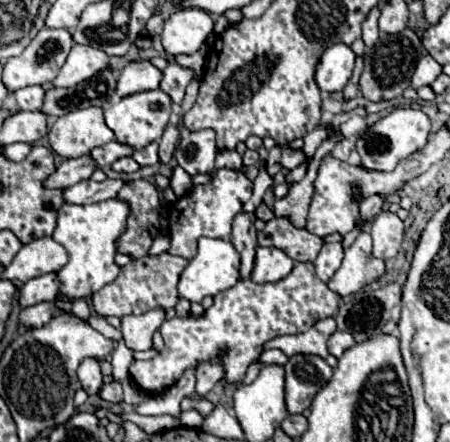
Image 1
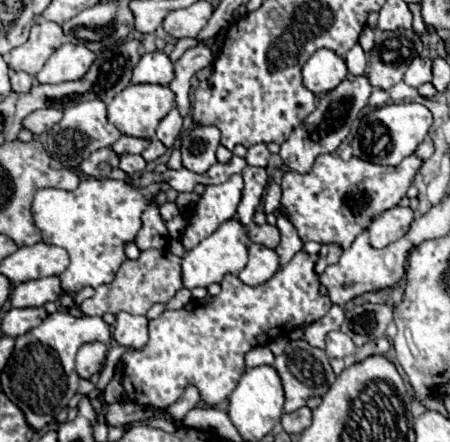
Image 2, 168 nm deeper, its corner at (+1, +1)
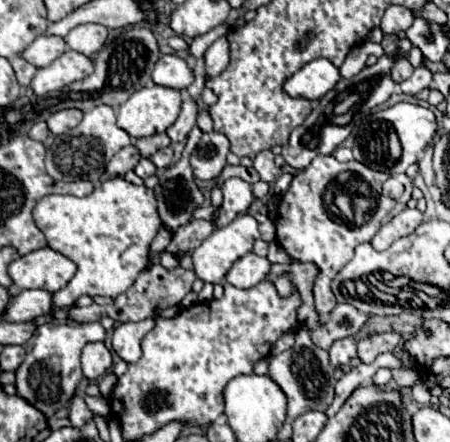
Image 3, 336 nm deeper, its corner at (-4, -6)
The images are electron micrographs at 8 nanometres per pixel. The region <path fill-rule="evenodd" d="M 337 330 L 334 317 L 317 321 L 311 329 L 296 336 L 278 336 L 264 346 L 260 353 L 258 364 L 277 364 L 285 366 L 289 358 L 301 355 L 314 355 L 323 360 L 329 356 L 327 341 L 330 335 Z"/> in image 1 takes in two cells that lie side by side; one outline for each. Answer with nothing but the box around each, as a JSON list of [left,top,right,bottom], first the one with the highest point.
[[264,317,337,360],[258,348,289,366]]

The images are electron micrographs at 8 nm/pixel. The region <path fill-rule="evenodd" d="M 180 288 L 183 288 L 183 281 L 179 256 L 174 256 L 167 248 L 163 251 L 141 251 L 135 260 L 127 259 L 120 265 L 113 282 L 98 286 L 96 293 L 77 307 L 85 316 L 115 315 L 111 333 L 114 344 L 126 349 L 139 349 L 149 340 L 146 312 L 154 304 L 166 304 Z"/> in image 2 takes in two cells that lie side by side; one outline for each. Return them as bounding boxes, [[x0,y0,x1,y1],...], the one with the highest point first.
[[77,248,183,317],[112,312,149,349]]

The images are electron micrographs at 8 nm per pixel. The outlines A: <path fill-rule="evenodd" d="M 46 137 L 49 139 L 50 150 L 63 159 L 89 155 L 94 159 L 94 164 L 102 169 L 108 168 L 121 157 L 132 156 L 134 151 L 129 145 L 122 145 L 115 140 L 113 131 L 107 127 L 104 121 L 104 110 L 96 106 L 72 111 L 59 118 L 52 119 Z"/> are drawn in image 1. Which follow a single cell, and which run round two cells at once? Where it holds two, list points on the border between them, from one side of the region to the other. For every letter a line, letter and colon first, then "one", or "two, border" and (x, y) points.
A: two, border (114, 140), (109, 140), (99, 146), (95, 146), (88, 154)

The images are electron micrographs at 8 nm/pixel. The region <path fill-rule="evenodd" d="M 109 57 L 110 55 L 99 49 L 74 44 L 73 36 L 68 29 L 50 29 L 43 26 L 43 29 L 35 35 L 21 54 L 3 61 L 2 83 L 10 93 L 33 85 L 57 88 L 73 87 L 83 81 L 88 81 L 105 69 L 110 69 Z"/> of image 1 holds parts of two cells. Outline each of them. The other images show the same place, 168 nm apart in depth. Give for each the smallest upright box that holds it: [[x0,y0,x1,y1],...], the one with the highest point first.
[[3,26,73,93],[51,44,109,88]]

